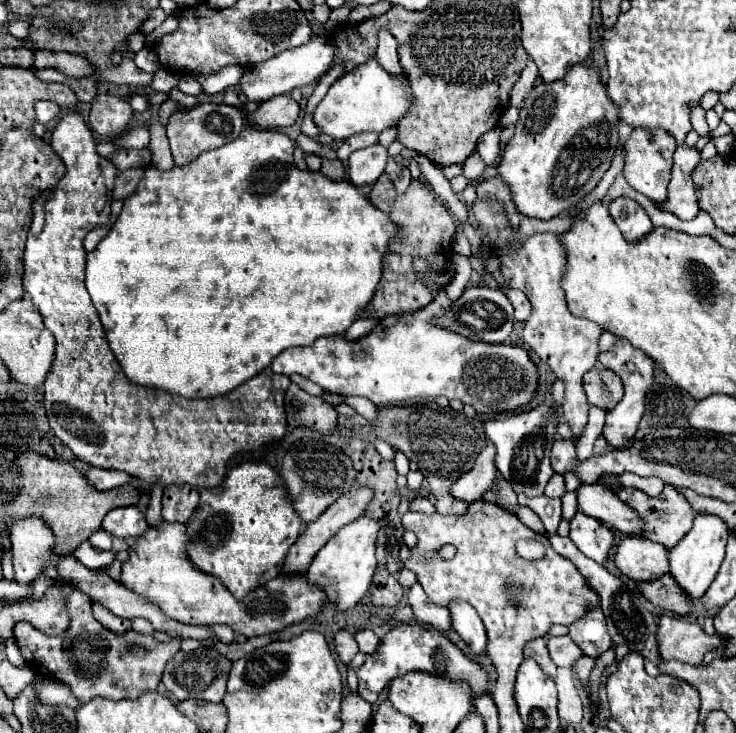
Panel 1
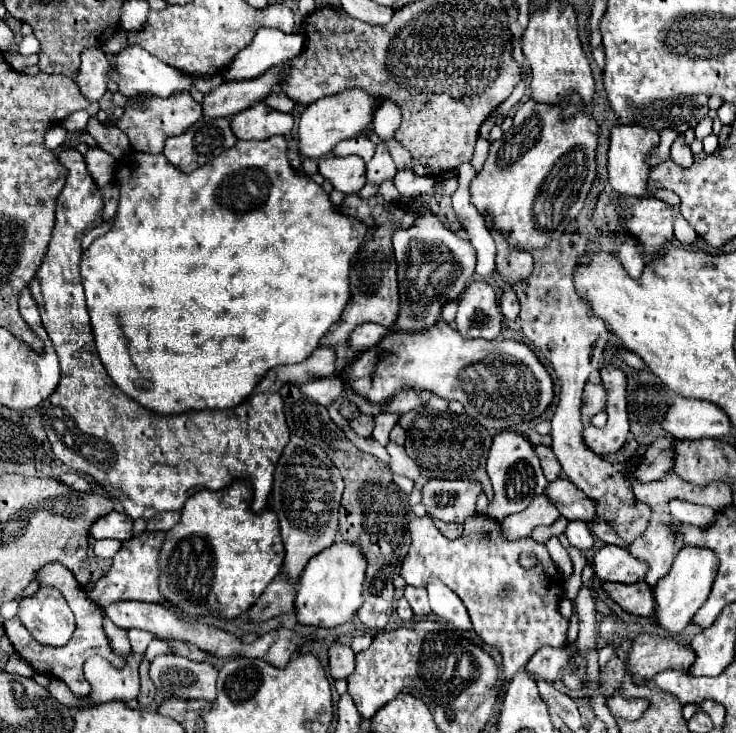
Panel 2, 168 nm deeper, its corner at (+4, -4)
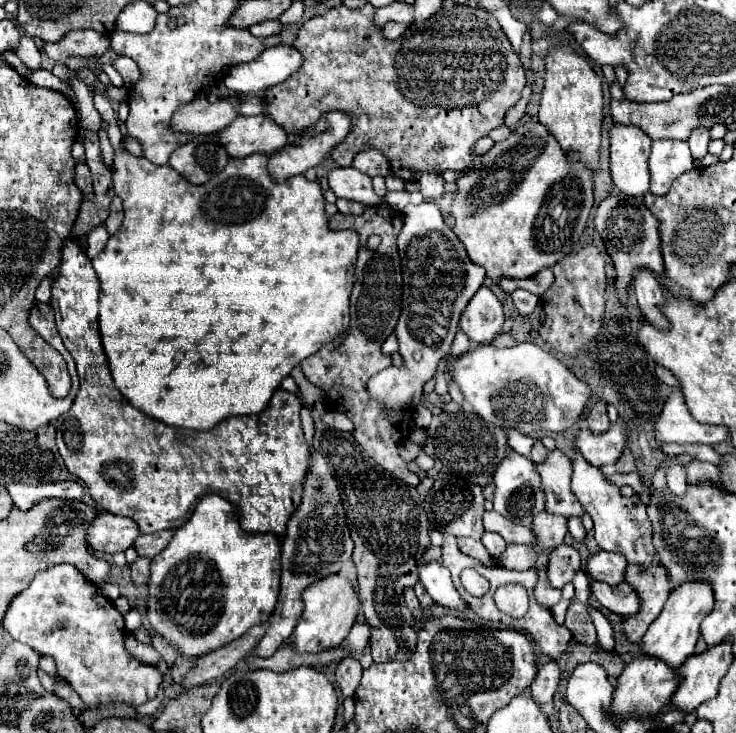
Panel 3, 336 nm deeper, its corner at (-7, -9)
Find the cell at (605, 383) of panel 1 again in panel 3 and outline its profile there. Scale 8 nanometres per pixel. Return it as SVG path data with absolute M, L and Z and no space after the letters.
M596 402L588 416L586 416L586 424L588 428L594 432L594 434L604 434L608 428L610 428L610 420L608 420L608 414L606 414L606 404L604 402Z

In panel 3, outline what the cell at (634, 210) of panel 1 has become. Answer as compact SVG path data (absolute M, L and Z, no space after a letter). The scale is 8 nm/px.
M638 270L634 278L634 290L644 322L648 322L658 330L670 330L670 322L660 310L666 302L666 296L654 274L648 274L648 270Z

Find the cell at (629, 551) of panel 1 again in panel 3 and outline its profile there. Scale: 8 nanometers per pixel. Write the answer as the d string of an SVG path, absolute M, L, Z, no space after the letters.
M612 552L590 554L586 560L586 568L584 568L584 572L590 578L606 582L606 584L614 584L614 586L624 582L624 570L626 570L624 558L620 558L620 554L612 554Z

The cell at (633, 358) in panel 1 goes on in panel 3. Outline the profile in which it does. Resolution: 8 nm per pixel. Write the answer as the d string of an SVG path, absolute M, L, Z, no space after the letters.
M620 422L604 434L592 434L588 428L578 430L574 446L586 458L588 464L602 468L614 464L626 444L626 424Z

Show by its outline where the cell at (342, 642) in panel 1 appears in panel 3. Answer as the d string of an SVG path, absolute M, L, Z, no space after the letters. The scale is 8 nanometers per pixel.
M350 656L350 658L344 658L344 660L338 662L336 682L342 688L344 696L354 696L354 692L360 684L360 678L362 678L362 666L360 666L358 660L354 660Z

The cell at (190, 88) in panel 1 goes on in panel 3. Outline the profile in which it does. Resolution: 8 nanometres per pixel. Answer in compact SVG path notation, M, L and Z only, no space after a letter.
M118 56L112 66L118 70L118 74L124 78L124 86L134 86L140 78L140 68L136 66L136 62L132 62L132 58L128 56Z

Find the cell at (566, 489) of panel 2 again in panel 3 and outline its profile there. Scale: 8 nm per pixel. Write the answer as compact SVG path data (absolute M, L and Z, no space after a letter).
M550 450L548 456L536 464L540 476L540 490L544 492L544 510L560 516L582 516L578 498L572 494L572 462L560 450Z

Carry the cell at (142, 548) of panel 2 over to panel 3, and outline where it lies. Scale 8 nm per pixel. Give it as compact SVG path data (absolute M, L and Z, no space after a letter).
M138 558L132 564L132 578L136 586L146 586L148 584L148 570L150 570L150 560L148 558Z

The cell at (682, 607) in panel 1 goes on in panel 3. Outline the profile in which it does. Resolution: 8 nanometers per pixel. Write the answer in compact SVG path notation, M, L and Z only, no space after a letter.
M590 582L590 594L610 612L620 616L632 616L640 608L640 598L634 590L630 590L628 584L616 584L610 586L606 582Z

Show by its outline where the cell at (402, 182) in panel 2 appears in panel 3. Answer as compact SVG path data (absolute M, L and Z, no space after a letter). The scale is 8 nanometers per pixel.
M402 190L402 192L390 192L390 194L386 194L384 196L384 200L388 202L388 206L390 208L394 208L396 212L400 212L404 206L408 206L408 204L420 204L424 198L422 198L422 194L420 192L406 192L406 190Z

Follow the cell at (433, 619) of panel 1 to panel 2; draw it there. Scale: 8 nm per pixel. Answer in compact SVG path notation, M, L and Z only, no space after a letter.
M405 587L405 599L409 601L415 617L419 619L427 619L431 615L431 607L429 607L429 599L427 599L427 591L425 589L415 589L415 587Z

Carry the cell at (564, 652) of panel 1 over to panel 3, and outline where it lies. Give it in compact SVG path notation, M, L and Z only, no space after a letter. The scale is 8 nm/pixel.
M546 662L540 666L538 676L534 678L532 686L530 686L530 694L534 698L534 702L538 704L546 704L552 700L556 688L560 682L560 668L556 662Z

